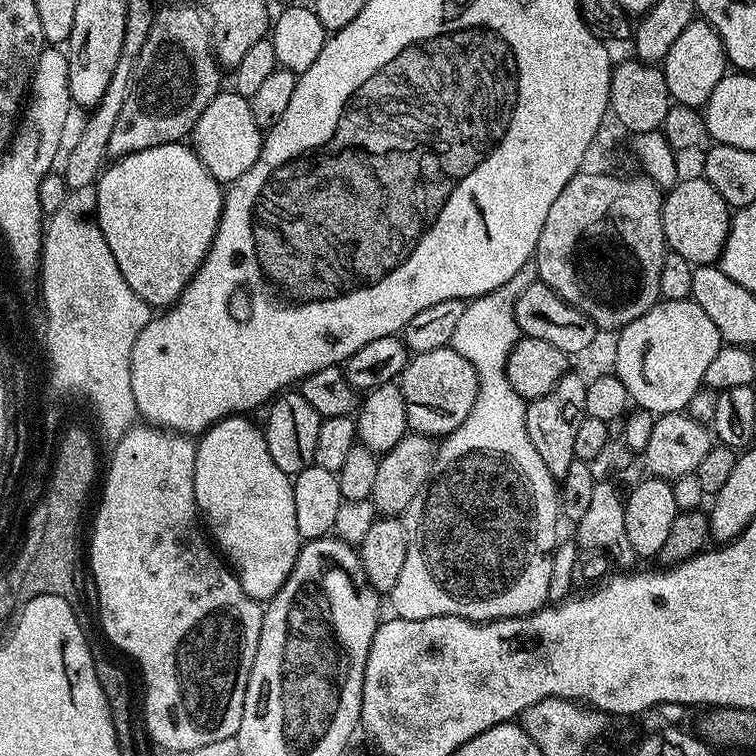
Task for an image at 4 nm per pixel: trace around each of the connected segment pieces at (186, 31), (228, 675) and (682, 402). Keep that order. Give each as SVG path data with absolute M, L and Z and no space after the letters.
M172 4L161 12L159 9L152 17L152 29L136 60L132 92L122 102L118 122L110 130L108 156L119 158L150 150L150 146L183 141L202 110L221 92L220 72L210 24L201 9L188 4Z
M134 426L121 440L115 441L112 452L112 461L108 464L108 473L103 473L104 493L100 496L100 509L96 512L96 525L90 528L90 577L92 583L96 586L94 600L100 603L100 624L104 627L104 632L108 635L108 640L116 648L121 648L128 656L136 659L136 664L140 667L140 672L144 675L144 724L148 727L148 732L152 735L152 740L156 744L161 744L164 750L198 750L198 746L206 746L209 742L222 742L222 738L230 738L235 736L236 731L240 728L242 722L242 706L246 698L246 682L250 678L250 670L254 666L254 654L258 650L258 638L262 630L262 618L264 617L264 608L261 601L250 598L250 594L246 594L246 590L242 590L242 586L238 582L235 572L231 567L218 555L217 549L206 539L205 533L202 531L202 520L196 510L196 499L194 498L194 458L196 457L197 441L191 435L167 428L158 428L155 426Z
M661 299L650 310L646 310L642 318L634 318L634 322L619 329L614 373L625 386L628 399L636 408L645 408L653 414L683 412L687 409L690 398L704 384L706 369L710 367L714 354L718 354L721 346L718 326L714 326L710 314L706 314L706 310L702 310L702 306L698 306L695 300Z

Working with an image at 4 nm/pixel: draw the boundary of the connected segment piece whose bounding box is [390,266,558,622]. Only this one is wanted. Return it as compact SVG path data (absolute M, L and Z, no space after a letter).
M535 267L518 270L498 290L466 303L465 313L454 329L450 347L474 366L480 383L478 398L466 422L439 441L432 475L403 513L406 563L390 593L396 611L393 613L401 620L460 616L463 620L483 622L529 616L549 603L552 554L558 543L558 481L546 470L546 462L542 462L534 442L530 442L530 434L526 434L526 401L510 386L506 374L512 348L522 336L514 318L516 298L537 280Z

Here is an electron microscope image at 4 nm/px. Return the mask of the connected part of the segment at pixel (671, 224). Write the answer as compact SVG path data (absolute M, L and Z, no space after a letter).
M684 178L667 189L662 206L664 243L671 251L682 254L682 258L686 258L686 262L694 266L716 264L719 261L731 220L732 212L729 204L722 198L722 194L718 194L718 190L714 190L709 180Z

